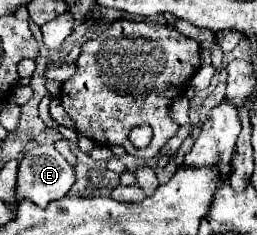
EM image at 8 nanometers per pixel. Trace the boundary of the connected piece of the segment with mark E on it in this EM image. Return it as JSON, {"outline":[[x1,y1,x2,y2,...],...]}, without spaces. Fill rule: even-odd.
{"outline":[[38,145,32,151,28,151,18,167,18,183,16,183,16,197,26,197,34,201,38,207,46,207,52,201,62,199,70,187,74,185,76,175,74,167,56,151,54,145]]}

